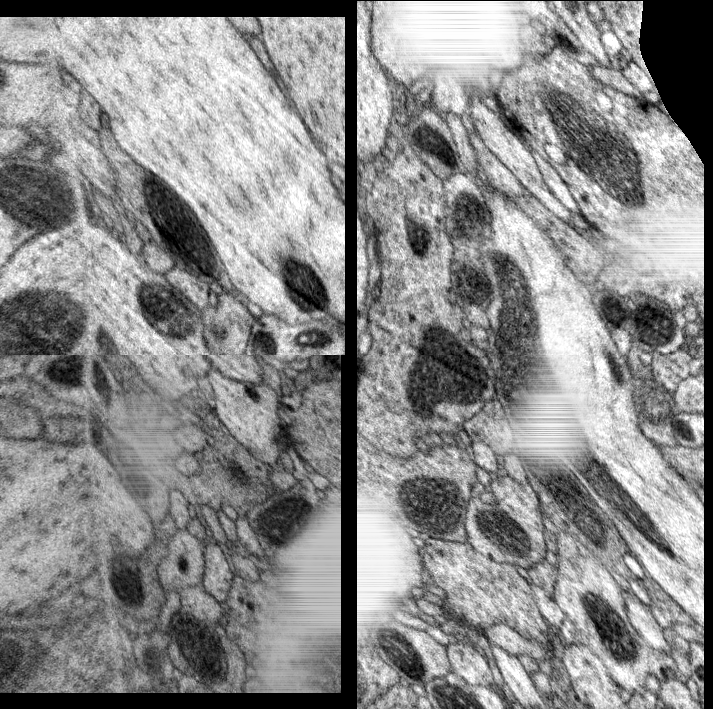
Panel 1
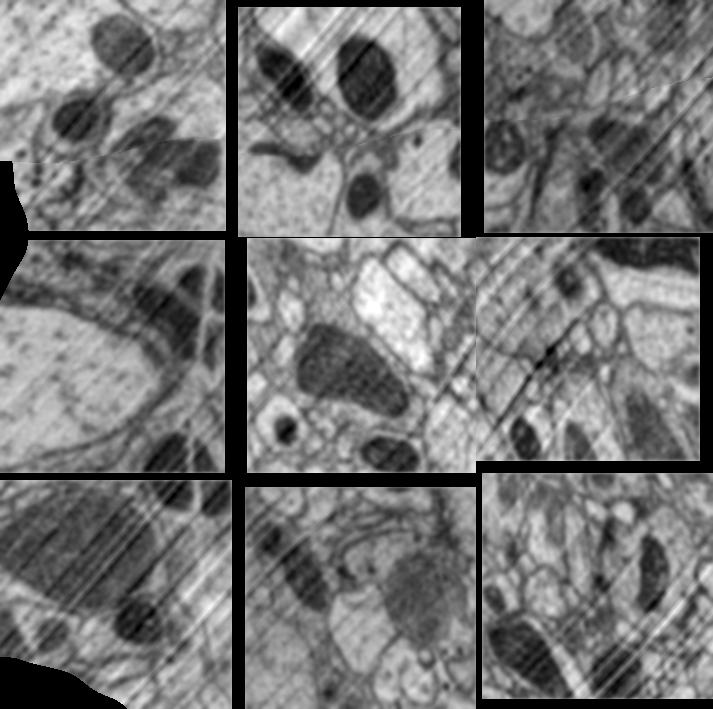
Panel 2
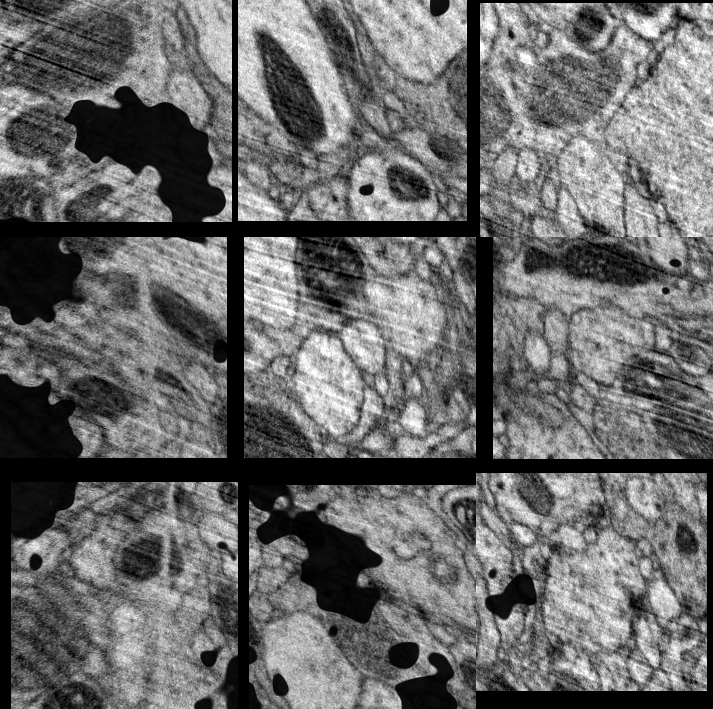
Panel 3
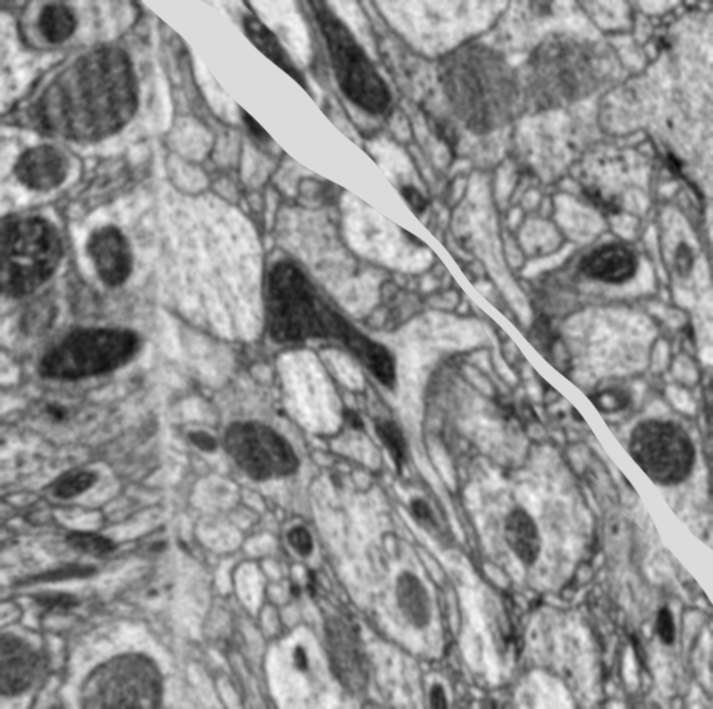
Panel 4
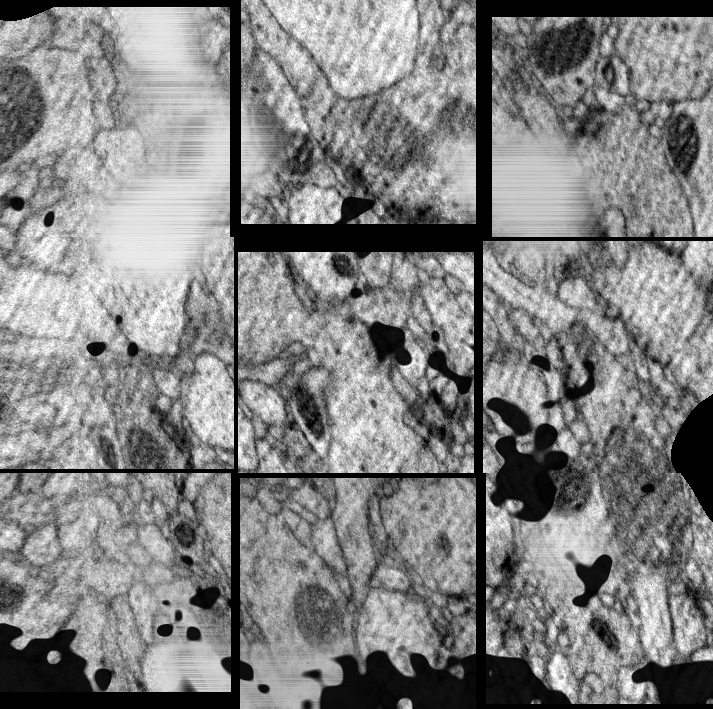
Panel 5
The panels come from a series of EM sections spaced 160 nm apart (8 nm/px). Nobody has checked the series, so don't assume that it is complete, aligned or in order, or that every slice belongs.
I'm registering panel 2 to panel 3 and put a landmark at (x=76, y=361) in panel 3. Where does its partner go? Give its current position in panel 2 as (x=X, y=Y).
(x=145, y=283)

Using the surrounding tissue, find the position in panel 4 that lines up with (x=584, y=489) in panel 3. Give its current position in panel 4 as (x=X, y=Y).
(x=582, y=543)

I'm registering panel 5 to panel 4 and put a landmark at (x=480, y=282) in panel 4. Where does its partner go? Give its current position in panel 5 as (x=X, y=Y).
(x=411, y=341)

